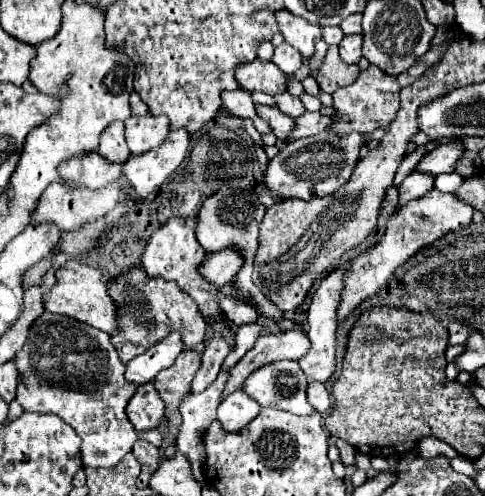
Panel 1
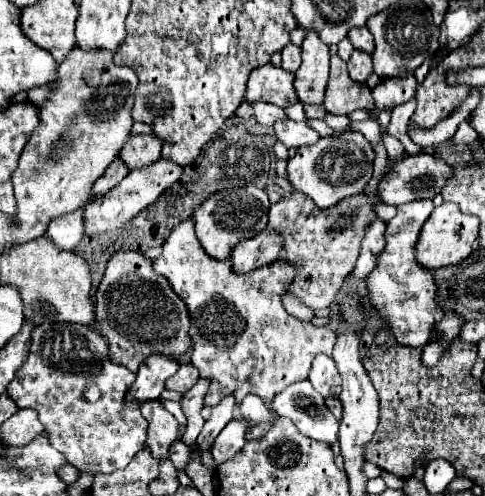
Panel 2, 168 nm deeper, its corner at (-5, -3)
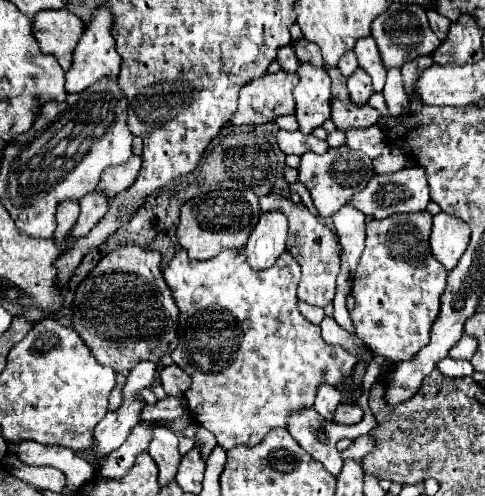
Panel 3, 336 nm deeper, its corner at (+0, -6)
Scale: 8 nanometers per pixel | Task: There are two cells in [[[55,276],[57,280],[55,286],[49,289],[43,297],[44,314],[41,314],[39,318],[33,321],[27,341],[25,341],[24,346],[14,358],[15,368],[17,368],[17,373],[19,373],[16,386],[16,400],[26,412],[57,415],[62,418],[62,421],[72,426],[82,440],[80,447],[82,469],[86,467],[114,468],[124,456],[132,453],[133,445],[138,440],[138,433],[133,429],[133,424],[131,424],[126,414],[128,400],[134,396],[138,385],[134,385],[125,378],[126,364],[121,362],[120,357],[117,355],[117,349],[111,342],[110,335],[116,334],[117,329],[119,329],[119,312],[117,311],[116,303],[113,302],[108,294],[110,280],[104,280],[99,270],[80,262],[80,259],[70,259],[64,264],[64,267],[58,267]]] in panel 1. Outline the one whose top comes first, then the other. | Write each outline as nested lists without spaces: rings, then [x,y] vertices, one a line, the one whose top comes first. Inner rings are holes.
[[[70,259],[64,267],[58,267],[55,276],[55,286],[43,297],[44,312],[69,316],[109,335],[117,333],[119,312],[108,294],[110,280],[104,280],[99,270],[80,262],[80,259]]]
[[[44,312],[30,326],[27,341],[14,358],[19,373],[16,400],[26,412],[53,414],[72,426],[82,443],[80,456],[82,469],[86,467],[114,468],[129,453],[138,440],[138,433],[126,414],[128,400],[138,385],[125,378],[126,364],[121,362],[110,335],[69,316]]]

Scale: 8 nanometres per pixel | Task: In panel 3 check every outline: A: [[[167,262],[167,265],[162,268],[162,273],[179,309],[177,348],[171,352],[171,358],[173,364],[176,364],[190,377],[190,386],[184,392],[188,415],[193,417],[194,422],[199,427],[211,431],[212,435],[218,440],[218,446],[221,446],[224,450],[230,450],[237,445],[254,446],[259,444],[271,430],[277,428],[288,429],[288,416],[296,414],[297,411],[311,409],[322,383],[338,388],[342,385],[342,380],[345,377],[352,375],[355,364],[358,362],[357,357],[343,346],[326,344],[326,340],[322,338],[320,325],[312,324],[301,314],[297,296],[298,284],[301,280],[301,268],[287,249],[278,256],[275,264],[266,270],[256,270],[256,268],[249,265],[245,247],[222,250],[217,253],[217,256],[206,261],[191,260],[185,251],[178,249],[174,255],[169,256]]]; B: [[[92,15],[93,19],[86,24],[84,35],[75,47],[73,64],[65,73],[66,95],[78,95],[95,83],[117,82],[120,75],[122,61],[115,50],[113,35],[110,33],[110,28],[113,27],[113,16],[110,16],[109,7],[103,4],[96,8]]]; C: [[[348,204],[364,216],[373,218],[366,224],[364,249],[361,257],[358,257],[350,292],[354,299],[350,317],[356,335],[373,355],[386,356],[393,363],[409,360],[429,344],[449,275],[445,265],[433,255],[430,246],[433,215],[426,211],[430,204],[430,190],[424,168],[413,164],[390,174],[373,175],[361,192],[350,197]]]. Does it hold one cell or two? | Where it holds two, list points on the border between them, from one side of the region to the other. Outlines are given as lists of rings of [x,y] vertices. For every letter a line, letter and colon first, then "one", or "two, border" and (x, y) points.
A: one
B: one
C: two, border (425, 211), (394, 214), (383, 219), (373, 219)

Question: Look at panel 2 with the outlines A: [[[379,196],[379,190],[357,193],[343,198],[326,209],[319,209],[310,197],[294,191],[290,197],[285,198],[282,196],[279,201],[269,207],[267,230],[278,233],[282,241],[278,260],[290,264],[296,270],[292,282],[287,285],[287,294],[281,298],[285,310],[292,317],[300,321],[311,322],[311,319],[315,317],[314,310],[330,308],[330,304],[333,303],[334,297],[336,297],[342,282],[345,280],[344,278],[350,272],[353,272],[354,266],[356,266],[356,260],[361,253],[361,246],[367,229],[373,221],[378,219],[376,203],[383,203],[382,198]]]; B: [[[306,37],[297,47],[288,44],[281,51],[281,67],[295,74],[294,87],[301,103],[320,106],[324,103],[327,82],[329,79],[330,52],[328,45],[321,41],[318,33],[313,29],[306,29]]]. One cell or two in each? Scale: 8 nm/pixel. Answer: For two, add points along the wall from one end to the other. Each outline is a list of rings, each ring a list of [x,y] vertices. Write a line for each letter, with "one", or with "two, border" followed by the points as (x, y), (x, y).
A: two, border (287, 294), (297, 298), (313, 310)
B: two, border (300, 46), (300, 64), (295, 73)

